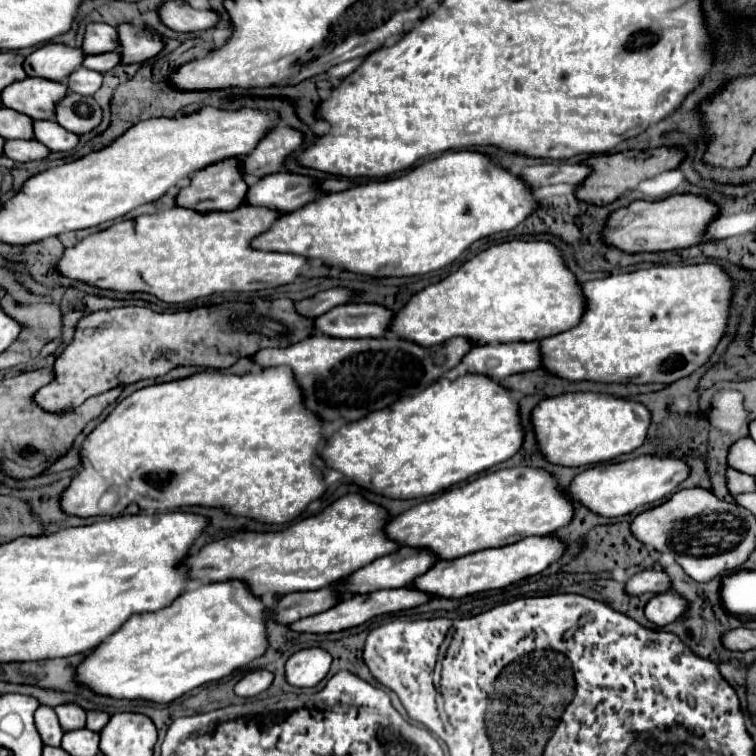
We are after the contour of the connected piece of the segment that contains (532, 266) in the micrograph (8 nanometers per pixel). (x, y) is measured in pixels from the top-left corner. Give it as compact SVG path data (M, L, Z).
M507 241L485 249L443 281L415 293L407 305L393 315L389 331L399 339L407 339L421 347L433 347L453 337L465 337L479 345L541 341L573 327L581 319L583 307L585 303L579 283L575 283L573 273L563 265L557 247L547 241Z

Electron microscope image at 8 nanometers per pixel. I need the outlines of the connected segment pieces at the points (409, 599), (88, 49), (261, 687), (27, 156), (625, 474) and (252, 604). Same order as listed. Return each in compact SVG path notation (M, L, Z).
M399 587L399 589L381 589L369 595L355 595L355 597L347 597L341 603L337 603L335 607L331 607L329 611L323 611L319 615L313 617L305 617L299 619L295 623L289 625L291 631L297 633L315 633L315 635L325 635L325 633L337 633L337 631L345 631L357 625L363 625L365 621L377 617L377 615L385 615L385 613L395 613L395 611L403 611L403 609L411 609L417 607L421 603L427 603L431 597L427 593L415 591L413 587Z
M89 23L85 27L85 39L83 39L85 55L115 51L117 47L119 47L119 41L115 39L115 27L107 23Z
M251 671L235 685L235 695L237 697L259 695L271 685L271 681L273 681L273 675L269 671Z
M35 139L5 141L3 153L13 161L35 161L35 159L43 159L43 157L49 155L47 147L43 147L43 143L37 143Z
M635 457L623 463L607 463L591 467L579 475L573 477L573 481L565 487L565 497L571 499L571 503L579 503L587 507L591 513L599 517L621 517L637 507L655 503L675 491L675 487L689 475L689 467L681 459L659 459L659 457Z
M209 583L195 591L179 595L169 607L155 613L133 615L123 623L115 635L107 637L99 647L87 655L75 671L75 683L87 687L89 691L129 701L151 701L151 703L171 703L173 699L189 693L191 689L227 677L237 667L243 667L265 653L265 615L263 601L255 599L243 583Z

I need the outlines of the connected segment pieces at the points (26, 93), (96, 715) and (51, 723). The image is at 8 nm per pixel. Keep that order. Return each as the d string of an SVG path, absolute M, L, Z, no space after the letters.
M27 77L11 83L1 91L1 103L31 119L53 119L55 103L67 93L67 87L57 81Z
M91 711L91 713L87 713L87 729L89 731L99 733L107 725L107 721L109 721L109 715L103 713L103 711Z
M41 705L35 711L35 727L39 731L39 737L41 737L43 745L49 745L49 747L59 747L61 745L63 731L61 731L59 721L55 719L55 711L51 707Z

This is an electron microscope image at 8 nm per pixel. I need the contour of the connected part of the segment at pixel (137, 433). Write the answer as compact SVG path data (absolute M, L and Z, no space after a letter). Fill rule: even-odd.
M275 367L271 371L259 371L259 373L247 373L243 377L239 375L225 375L221 371L201 371L195 373L187 379L179 379L179 381L171 381L171 383L159 383L159 385L151 385L145 389L135 391L133 395L129 395L127 399L123 399L109 415L103 423L99 423L89 435L87 439L81 443L79 449L79 457L81 457L81 471L71 479L71 483L67 485L67 489L61 493L59 497L59 507L65 515L69 517L97 517L97 515L119 515L129 503L137 503L141 511L151 513L151 511L173 511L173 509L181 509L181 507L213 507L213 509L221 509L227 515L233 517L247 517L253 519L257 523L267 523L267 525L281 525L281 523L289 523L293 521L303 509L305 505L309 505L311 501L319 499L325 491L323 485L323 475L319 471L315 471L313 461L319 455L319 449L323 445L325 439L321 435L321 427L323 423L319 423L319 419L315 419L313 415L307 415L307 411L303 411L303 407L299 407L299 387L295 387L295 383L291 383L291 371L287 371L287 367ZM107 493L115 493L117 501L111 509L101 509L99 501L103 495Z

